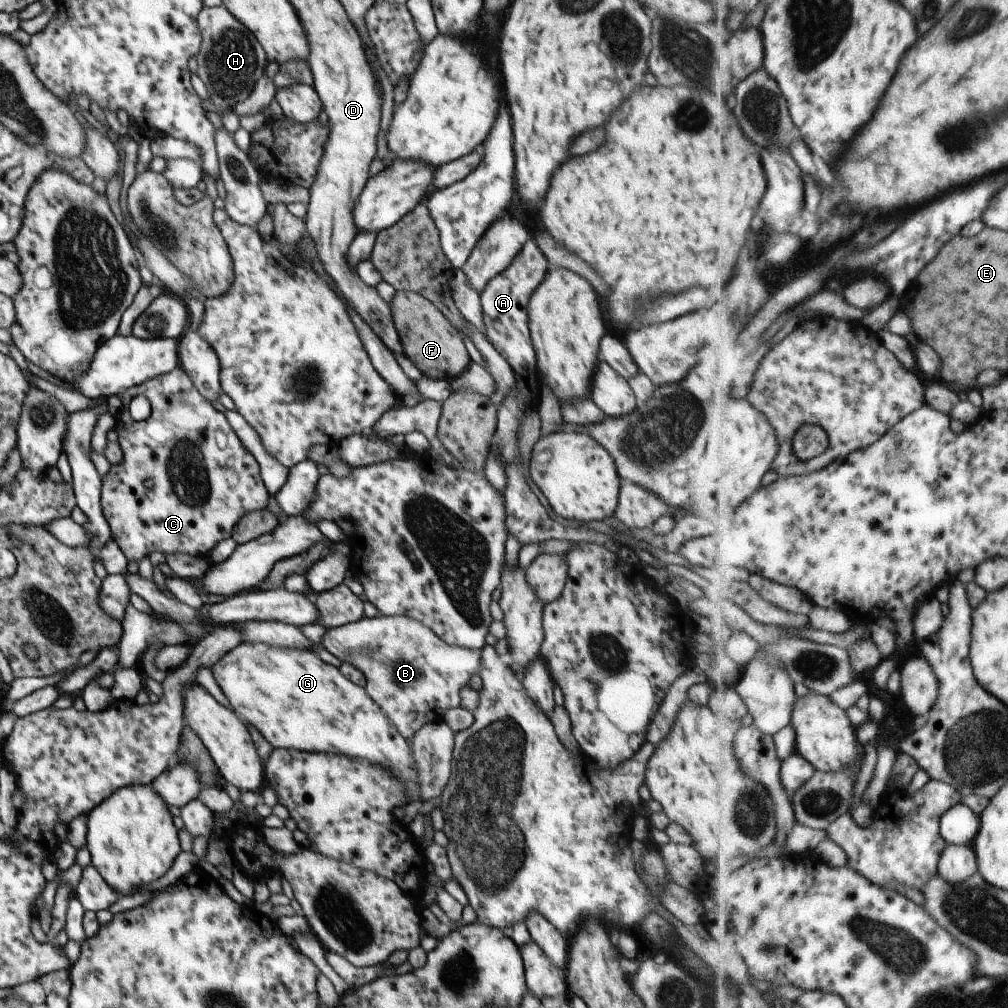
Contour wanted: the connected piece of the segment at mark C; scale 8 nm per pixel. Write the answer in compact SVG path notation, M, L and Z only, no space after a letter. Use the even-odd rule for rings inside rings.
M175 367L168 373L150 378L145 382L132 386L121 394L122 405L116 416L116 424L113 428L117 434L117 444L121 449L121 460L117 463L110 464L109 472L102 478L102 487L100 488L100 507L103 518L107 521L110 528L110 537L116 542L116 545L125 555L126 560L134 560L139 562L144 556L148 556L150 552L157 551L161 554L185 553L191 556L207 558L208 552L220 540L231 536L233 527L238 520L247 513L255 513L256 511L265 510L267 506L267 498L270 494L266 491L263 481L260 477L259 467L253 455L240 443L237 435L231 430L227 419L223 413L219 413L208 400L205 400L197 390L194 384L187 376L182 368ZM137 394L145 396L150 404L151 414L142 421L133 421L129 417L126 406L129 401Z

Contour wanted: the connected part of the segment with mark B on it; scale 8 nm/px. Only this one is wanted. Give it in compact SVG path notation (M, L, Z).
M363 616L358 621L328 628L320 637L318 644L328 650L329 654L335 656L339 662L359 669L366 680L365 692L384 712L399 736L408 742L412 739L412 734L423 728L423 725L443 721L446 710L460 705L459 689L468 684L471 675L477 673L479 668L480 650L470 651L466 648L449 646L439 640L429 628L409 617Z

